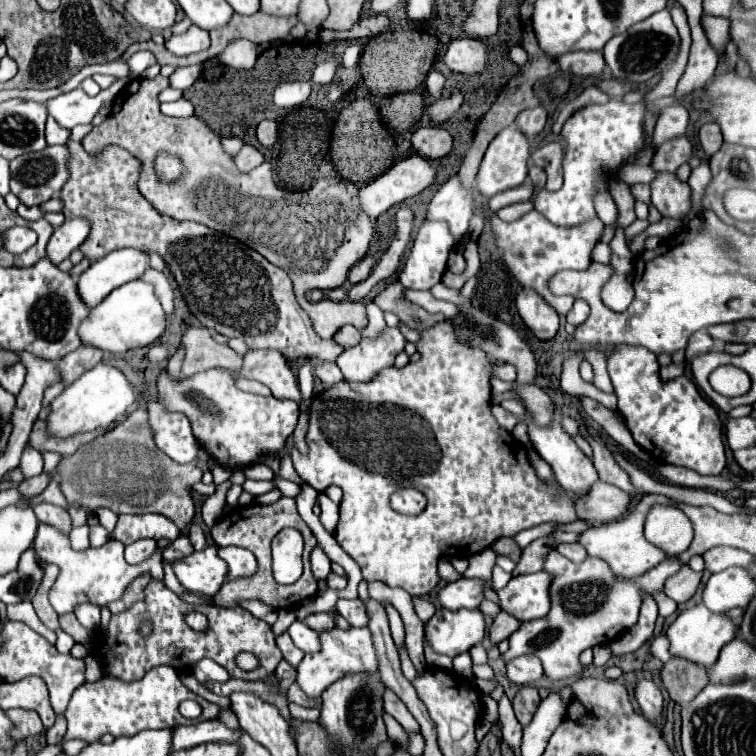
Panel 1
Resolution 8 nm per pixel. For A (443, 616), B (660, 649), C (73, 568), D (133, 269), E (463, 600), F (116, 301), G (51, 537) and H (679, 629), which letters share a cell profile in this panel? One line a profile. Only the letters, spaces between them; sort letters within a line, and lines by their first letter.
A
B
C G
D
E
F
H

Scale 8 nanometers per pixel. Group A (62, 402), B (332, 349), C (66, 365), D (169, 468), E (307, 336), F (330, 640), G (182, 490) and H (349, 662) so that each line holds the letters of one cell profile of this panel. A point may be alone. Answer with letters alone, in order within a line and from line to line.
A
B E
C
D G
F H

